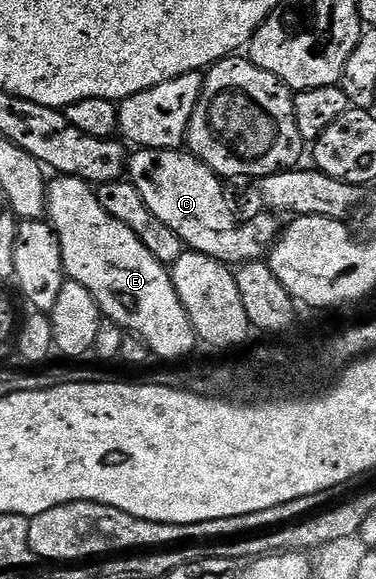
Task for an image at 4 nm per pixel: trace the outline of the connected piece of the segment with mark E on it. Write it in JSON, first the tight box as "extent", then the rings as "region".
{"extent":[46,176,197,359],"region":[[[66,176],[52,177],[47,188],[46,217],[59,238],[64,275],[93,292],[104,319],[115,322],[124,331],[141,335],[156,359],[186,359],[183,357],[197,343],[197,330],[187,315],[184,299],[177,296],[170,269],[158,262],[121,220],[113,220],[101,208],[92,183]]]}

